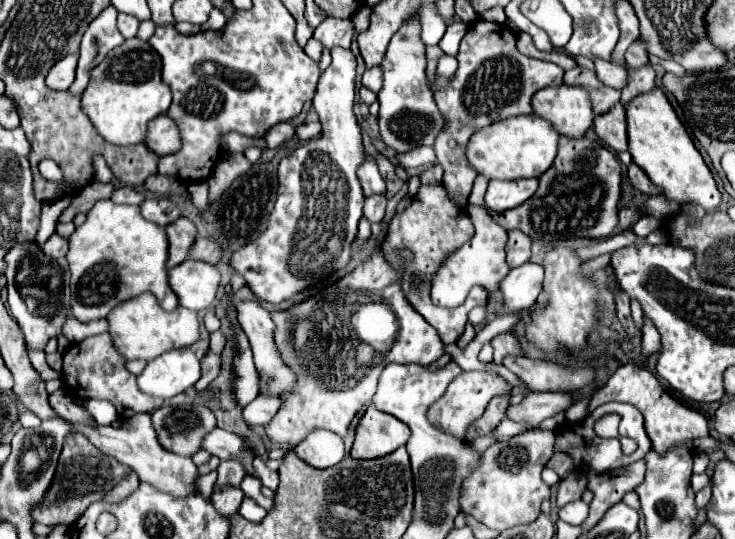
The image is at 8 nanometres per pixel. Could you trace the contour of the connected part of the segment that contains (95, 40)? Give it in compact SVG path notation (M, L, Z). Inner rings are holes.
M108 6L98 18L92 20L88 26L82 44L80 44L80 56L78 56L78 68L76 68L76 80L70 86L70 92L80 96L90 80L90 70L104 60L104 56L120 46L124 42L122 34L116 28L116 16L118 10L114 6Z

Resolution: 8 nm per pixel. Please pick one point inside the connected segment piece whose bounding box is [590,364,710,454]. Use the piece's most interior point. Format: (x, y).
(668, 422)

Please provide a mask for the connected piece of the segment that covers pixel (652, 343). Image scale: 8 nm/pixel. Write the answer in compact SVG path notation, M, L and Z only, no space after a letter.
M644 318L644 328L642 328L642 356L650 358L658 348L660 348L658 330L652 326L652 322L648 318Z

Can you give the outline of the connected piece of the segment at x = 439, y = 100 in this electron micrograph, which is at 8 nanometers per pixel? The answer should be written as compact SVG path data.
M476 20L470 26L470 30L460 42L456 58L460 66L456 70L454 80L448 84L446 90L434 96L438 110L446 120L446 128L436 136L434 152L436 152L436 162L444 170L442 184L448 192L448 198L456 206L466 206L476 178L476 172L468 166L464 156L470 136L482 126L494 124L498 120L530 114L532 112L530 100L534 92L548 86L560 86L564 70L560 70L552 62L542 62L520 54L516 48L514 32L508 26L484 20Z

